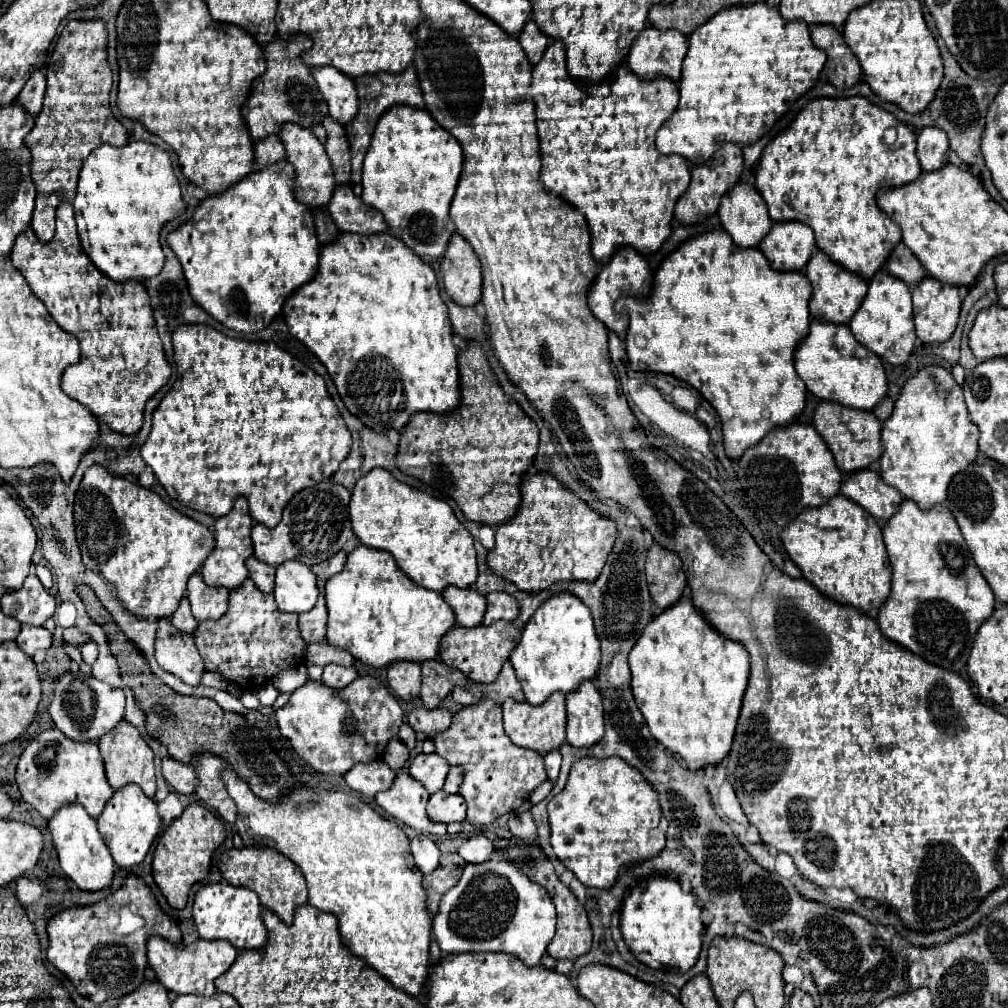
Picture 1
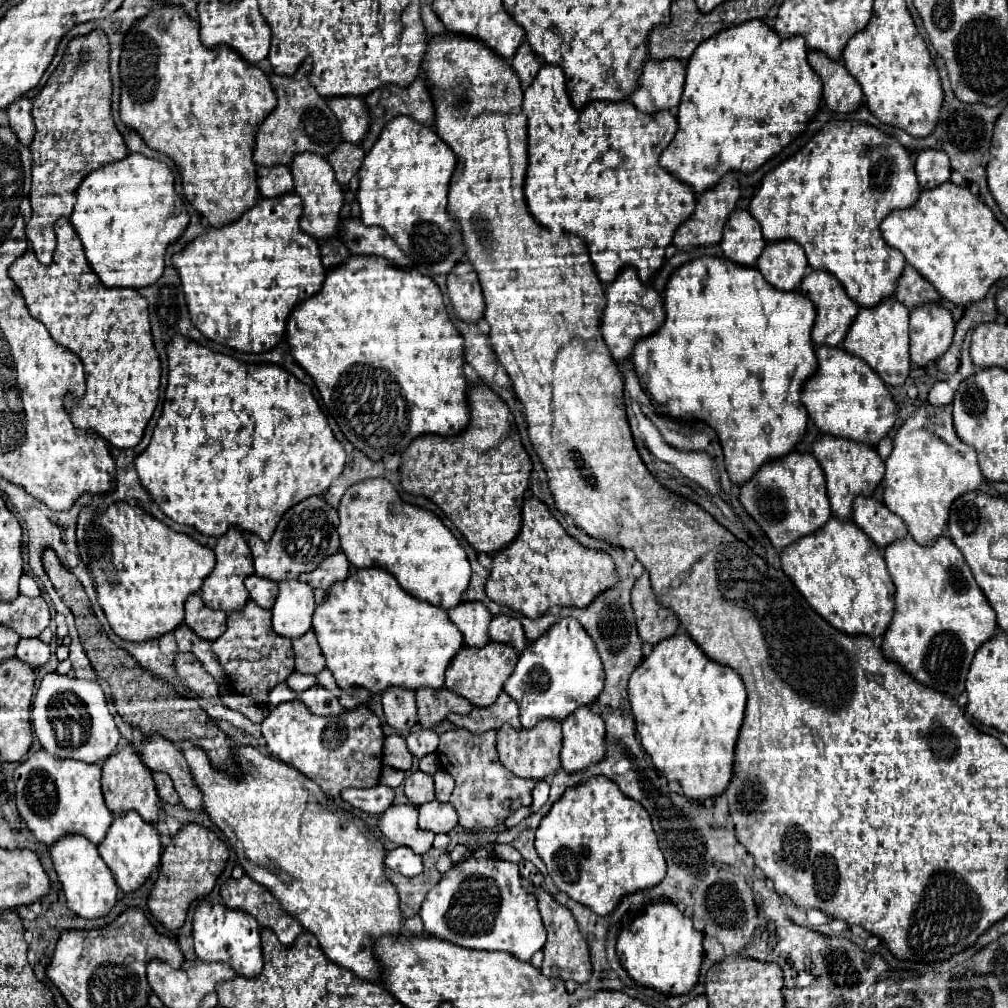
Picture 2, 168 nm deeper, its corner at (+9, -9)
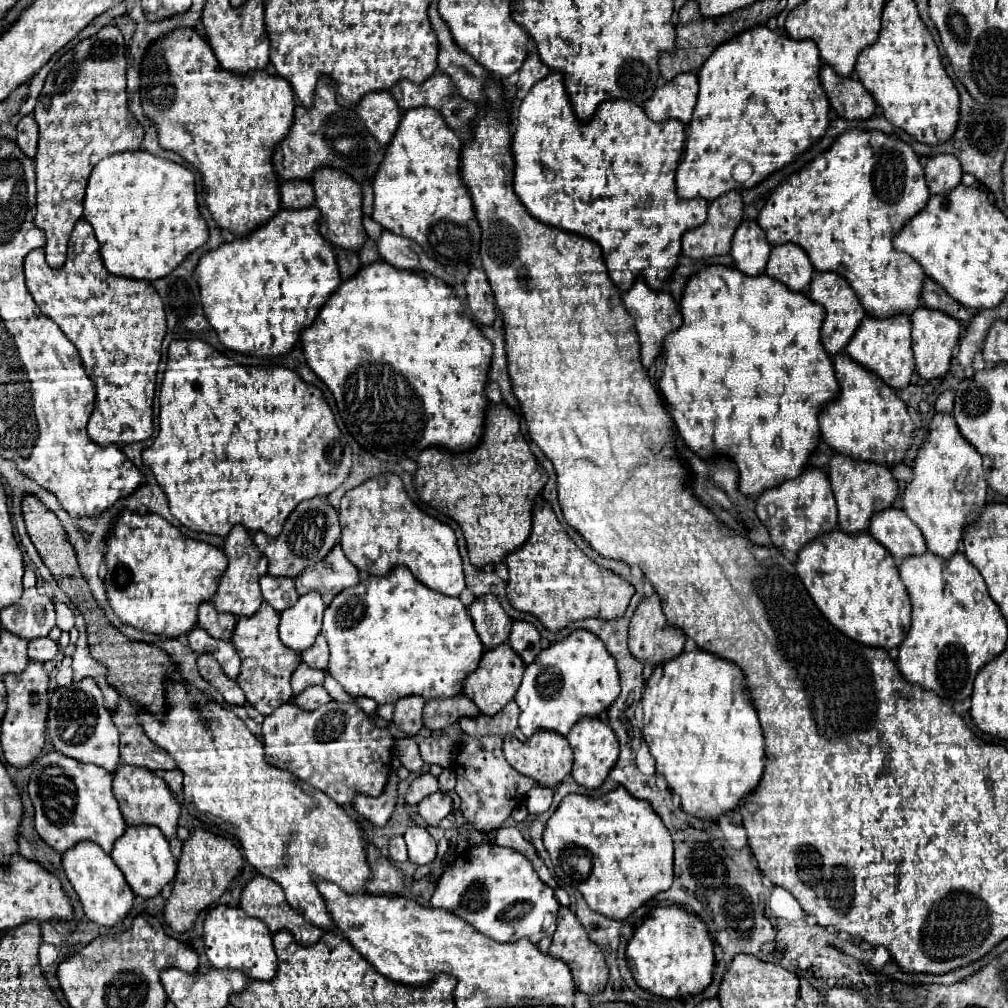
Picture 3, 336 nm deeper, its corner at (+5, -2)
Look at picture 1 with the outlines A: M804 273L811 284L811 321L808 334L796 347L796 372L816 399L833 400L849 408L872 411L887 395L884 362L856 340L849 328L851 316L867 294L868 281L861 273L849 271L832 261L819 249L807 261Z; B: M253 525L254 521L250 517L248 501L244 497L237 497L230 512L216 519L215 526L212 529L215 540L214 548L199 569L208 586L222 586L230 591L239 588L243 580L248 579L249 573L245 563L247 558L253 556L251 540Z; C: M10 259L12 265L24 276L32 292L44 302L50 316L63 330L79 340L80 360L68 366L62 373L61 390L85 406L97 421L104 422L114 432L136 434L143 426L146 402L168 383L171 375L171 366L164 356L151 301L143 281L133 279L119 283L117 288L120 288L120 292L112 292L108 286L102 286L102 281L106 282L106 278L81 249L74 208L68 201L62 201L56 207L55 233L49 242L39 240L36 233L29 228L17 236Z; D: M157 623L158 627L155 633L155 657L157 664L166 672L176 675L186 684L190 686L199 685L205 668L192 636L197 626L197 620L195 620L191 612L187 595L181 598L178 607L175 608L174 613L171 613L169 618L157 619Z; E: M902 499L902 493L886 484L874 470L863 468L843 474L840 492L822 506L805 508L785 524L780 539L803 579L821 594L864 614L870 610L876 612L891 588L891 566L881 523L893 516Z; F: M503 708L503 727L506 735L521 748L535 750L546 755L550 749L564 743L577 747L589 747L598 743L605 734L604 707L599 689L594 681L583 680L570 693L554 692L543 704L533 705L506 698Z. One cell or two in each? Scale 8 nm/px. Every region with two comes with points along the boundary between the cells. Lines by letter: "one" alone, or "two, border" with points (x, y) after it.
A: two, border (811, 319), (818, 318), (829, 322), (848, 323)
B: one
C: one
D: two, border (169, 618), (168, 620), (175, 627), (191, 635)
E: two, border (839, 492), (861, 505), (881, 522)
F: two, border (565, 693), (566, 718), (566, 742)

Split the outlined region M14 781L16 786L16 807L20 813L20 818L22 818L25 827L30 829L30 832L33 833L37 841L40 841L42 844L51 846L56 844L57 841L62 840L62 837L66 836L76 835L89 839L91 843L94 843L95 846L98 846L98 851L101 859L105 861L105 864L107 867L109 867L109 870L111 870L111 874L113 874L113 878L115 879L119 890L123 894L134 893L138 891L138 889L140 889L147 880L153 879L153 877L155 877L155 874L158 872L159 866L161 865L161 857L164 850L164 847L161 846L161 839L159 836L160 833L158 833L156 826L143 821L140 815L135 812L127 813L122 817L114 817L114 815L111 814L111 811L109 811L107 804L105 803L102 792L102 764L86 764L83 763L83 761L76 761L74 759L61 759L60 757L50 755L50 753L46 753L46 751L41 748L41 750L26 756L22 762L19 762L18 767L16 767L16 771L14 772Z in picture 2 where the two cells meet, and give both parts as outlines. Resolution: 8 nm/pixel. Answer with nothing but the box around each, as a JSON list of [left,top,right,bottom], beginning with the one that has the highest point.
[[14,748,114,846],[98,812,164,893]]

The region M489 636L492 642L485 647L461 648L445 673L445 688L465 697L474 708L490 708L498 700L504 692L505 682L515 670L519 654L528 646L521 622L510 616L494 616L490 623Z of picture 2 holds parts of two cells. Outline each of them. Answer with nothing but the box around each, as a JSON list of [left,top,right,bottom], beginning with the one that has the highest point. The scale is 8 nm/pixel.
[[489,614,528,654],[445,642,519,708]]

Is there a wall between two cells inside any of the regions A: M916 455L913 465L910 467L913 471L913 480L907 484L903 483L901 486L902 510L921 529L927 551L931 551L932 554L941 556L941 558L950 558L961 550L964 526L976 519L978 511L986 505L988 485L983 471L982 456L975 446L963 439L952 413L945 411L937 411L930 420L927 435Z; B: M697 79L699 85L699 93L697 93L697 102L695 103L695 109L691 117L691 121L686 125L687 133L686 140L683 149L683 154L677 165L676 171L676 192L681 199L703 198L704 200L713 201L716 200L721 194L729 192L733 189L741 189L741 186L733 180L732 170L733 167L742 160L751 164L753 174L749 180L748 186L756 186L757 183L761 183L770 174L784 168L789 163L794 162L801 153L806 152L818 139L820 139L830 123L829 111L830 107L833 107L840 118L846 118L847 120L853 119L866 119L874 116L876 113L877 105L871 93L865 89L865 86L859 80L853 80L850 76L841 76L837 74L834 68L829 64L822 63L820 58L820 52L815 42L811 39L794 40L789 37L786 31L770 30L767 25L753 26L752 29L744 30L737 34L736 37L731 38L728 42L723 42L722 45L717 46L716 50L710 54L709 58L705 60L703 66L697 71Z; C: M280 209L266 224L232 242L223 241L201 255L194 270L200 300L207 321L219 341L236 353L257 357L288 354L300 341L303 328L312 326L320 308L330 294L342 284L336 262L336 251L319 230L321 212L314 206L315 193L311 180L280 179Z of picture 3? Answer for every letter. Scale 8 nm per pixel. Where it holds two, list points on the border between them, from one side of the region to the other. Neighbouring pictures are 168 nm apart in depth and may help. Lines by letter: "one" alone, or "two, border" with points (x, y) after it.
A: one
B: two, border (822, 63), (818, 72), (818, 78), (830, 106)
C: two, border (313, 205), (301, 208), (280, 209)

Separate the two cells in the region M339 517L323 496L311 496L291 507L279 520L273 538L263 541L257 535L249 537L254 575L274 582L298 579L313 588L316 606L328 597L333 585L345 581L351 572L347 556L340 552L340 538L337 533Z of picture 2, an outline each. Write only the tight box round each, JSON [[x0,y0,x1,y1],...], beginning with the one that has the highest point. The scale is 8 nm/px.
[[249,496,340,582],[298,552,351,606]]

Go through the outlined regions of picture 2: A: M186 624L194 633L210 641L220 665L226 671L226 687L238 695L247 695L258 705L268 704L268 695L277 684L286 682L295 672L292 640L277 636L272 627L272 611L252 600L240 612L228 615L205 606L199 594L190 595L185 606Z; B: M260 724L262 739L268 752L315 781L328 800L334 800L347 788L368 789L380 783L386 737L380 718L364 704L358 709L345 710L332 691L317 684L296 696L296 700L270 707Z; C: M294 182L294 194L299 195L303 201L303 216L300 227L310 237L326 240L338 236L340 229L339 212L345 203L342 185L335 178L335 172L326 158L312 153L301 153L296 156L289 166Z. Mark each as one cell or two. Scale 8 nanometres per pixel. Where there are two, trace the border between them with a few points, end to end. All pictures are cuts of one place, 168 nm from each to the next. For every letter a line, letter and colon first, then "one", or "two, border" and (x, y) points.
A: two, border (229, 615), (226, 620), (226, 629), (210, 642)
B: two, border (296, 700), (299, 700), (310, 712), (318, 715), (334, 715), (345, 711)
C: one

